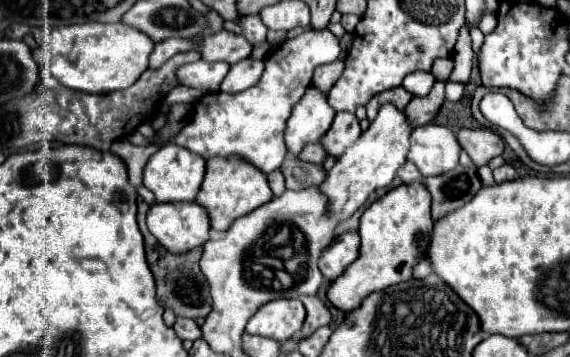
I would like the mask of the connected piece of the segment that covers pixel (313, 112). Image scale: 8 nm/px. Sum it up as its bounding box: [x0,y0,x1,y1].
[286,87,336,155]

